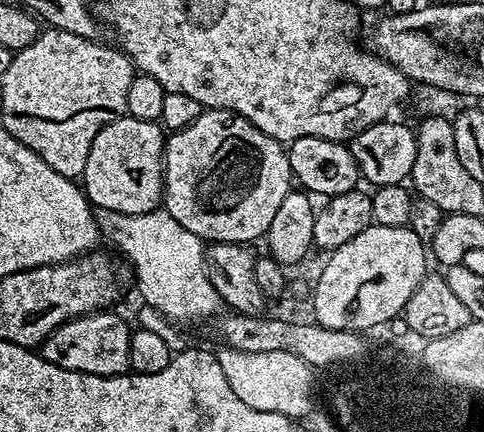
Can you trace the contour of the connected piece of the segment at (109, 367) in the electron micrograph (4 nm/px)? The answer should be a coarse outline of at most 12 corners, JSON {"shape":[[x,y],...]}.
{"shape":[[113,310],[60,324],[39,355],[96,376],[130,371],[131,327]]}

